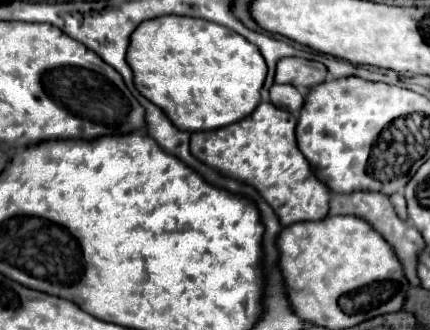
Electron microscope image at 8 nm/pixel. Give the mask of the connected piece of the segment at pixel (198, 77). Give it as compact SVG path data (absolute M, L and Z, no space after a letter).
M185 16L145 20L131 36L129 66L137 90L159 106L181 130L215 130L249 116L261 102L267 64L259 48L241 34Z

